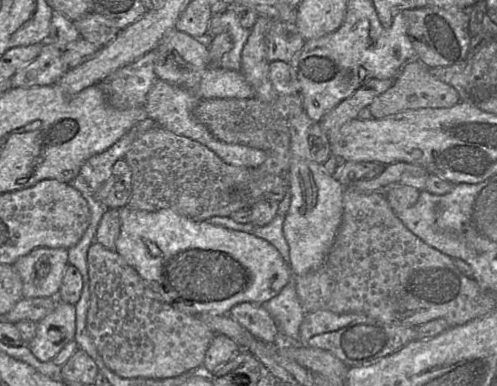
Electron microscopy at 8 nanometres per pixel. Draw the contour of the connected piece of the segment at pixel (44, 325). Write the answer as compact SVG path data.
M59 301L50 314L37 322L35 335L27 347L39 361L52 361L65 345L74 341L75 333L74 305Z

